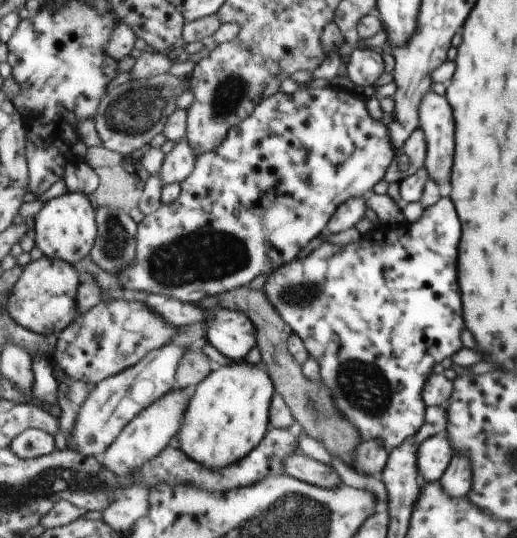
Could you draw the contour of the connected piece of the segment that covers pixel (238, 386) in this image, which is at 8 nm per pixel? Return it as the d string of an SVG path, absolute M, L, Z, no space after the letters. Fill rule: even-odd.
M244 360L229 366L215 366L210 375L197 385L190 398L177 435L180 449L200 465L208 465L208 469L214 470L226 469L244 459L253 449L259 447L269 432L271 405L276 392L271 375L263 365L255 366Z

